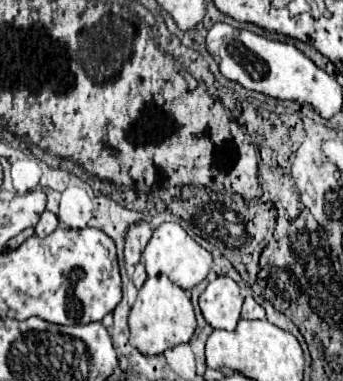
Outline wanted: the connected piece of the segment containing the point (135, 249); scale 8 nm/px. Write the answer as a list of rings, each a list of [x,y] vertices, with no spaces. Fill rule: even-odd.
[[[139,221],[135,225],[129,227],[127,231],[127,243],[125,243],[125,263],[127,267],[135,267],[141,259],[141,253],[147,245],[147,241],[151,239],[151,227],[147,221]]]

